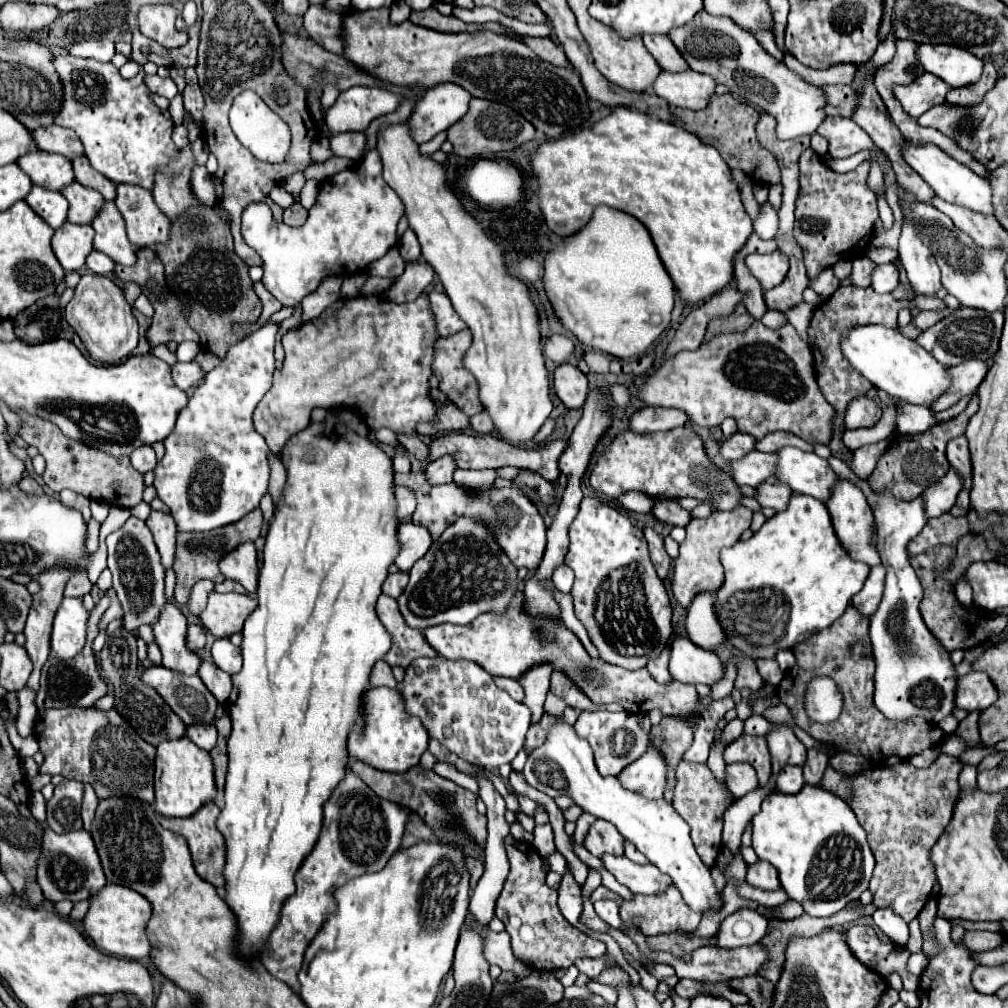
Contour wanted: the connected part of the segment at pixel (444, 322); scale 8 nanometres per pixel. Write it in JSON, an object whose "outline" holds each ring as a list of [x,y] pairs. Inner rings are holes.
{"outline":[[[433,291],[433,293],[429,293],[429,299],[431,299],[431,309],[435,313],[435,319],[437,319],[437,333],[441,337],[467,329],[467,325],[461,321],[461,317],[451,307],[451,301],[445,293]]]}

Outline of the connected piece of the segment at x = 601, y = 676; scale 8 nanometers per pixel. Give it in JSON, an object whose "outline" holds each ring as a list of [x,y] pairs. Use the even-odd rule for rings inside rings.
{"outline":[[[519,589],[513,599],[509,601],[509,607],[505,613],[487,611],[479,615],[469,625],[437,625],[427,627],[423,631],[429,645],[445,659],[465,659],[481,665],[487,673],[499,675],[499,677],[513,677],[519,679],[525,671],[531,667],[549,663],[555,671],[561,671],[573,679],[573,683],[595,703],[595,705],[607,705],[607,703],[621,703],[625,711],[629,713],[649,713],[653,709],[659,709],[665,717],[679,717],[693,725],[693,743],[685,751],[683,761],[695,761],[705,763],[709,757],[709,747],[715,741],[715,731],[719,719],[735,707],[735,701],[731,697],[723,697],[717,701],[711,701],[707,707],[701,705],[701,699],[693,685],[685,685],[679,681],[671,681],[669,685],[659,685],[647,669],[629,671],[621,669],[617,665],[609,665],[603,659],[591,657],[577,635],[569,631],[563,621],[545,619],[545,617],[533,617],[525,611],[525,595]]]}

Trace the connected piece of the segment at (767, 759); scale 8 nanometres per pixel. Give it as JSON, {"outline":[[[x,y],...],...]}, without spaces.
{"outline":[[[741,735],[724,751],[726,764],[747,762],[757,771],[759,783],[765,785],[771,775],[771,755],[764,736]]]}

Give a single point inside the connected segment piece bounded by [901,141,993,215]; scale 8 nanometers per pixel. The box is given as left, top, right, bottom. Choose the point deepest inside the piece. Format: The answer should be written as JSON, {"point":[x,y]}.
{"point":[952,181]}

